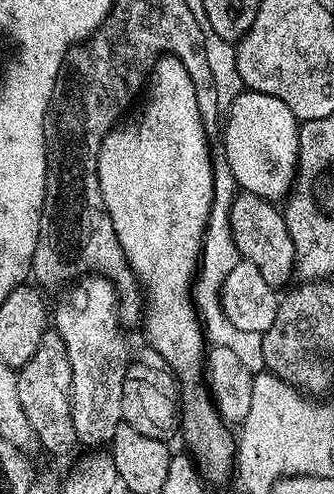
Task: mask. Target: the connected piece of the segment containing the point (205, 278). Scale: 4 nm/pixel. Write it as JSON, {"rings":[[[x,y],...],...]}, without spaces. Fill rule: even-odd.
{"rings":[[[225,162],[220,163],[215,168],[213,190],[215,196],[211,200],[211,213],[207,219],[207,229],[203,235],[203,250],[199,253],[199,267],[193,285],[193,299],[206,339],[214,347],[229,350],[244,364],[245,370],[256,374],[265,369],[263,334],[262,332],[237,330],[237,326],[233,326],[233,322],[229,322],[219,297],[227,272],[233,270],[233,266],[237,266],[241,259],[231,234],[231,204],[241,189],[239,183],[235,181],[234,174],[231,173],[231,167]]]}

